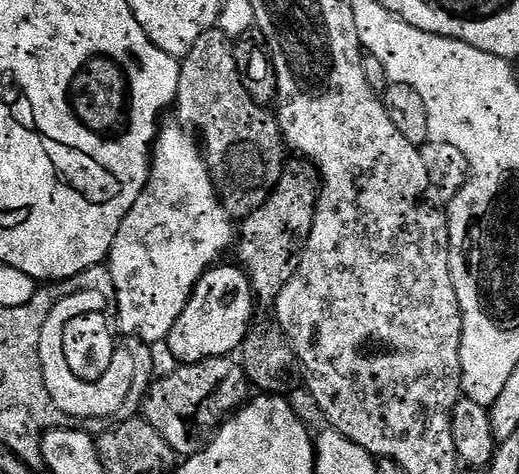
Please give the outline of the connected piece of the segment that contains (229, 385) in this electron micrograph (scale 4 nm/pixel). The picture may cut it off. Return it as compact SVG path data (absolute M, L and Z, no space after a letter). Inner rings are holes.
M220 356L198 364L182 364L169 377L154 379L149 393L145 395L143 419L163 434L163 442L167 442L178 457L188 458L204 450L216 436L218 428L250 396L249 379L236 359Z

